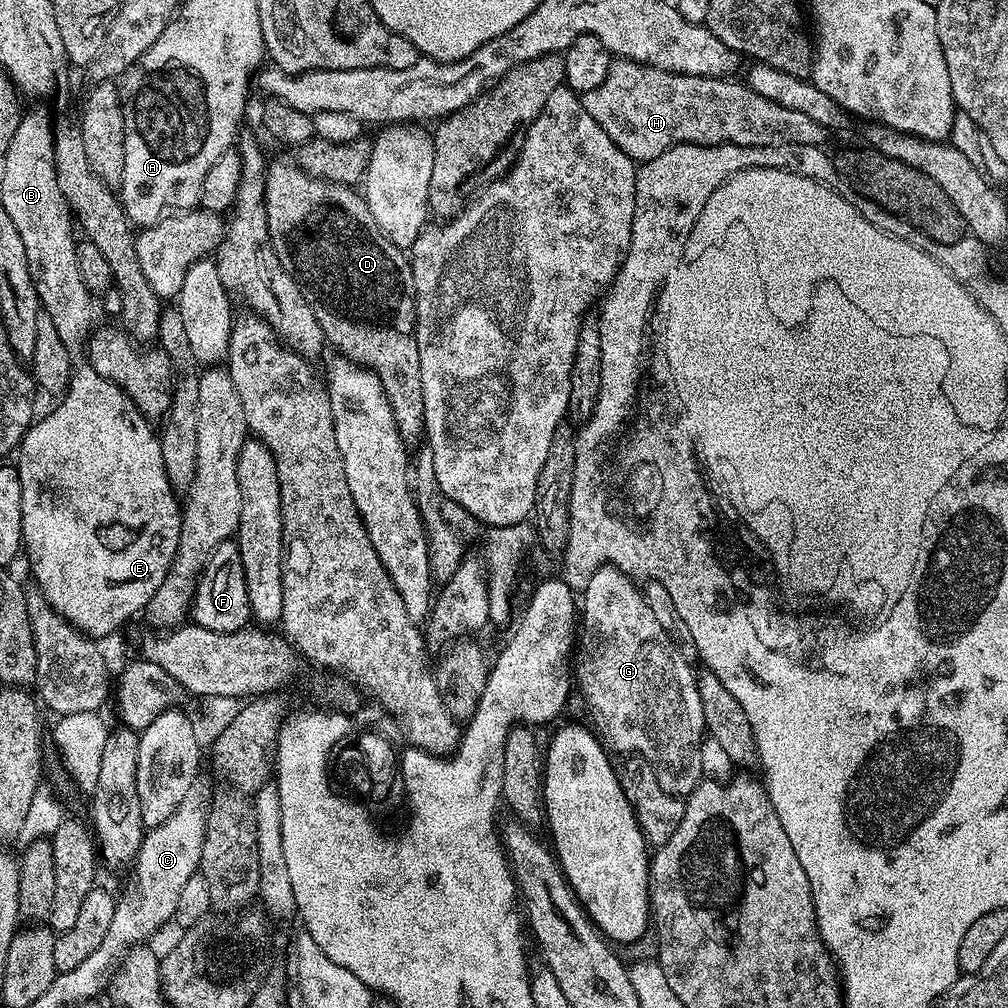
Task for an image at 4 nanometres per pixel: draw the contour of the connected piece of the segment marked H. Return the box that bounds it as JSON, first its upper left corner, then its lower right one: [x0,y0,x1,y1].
[582,58,830,162]

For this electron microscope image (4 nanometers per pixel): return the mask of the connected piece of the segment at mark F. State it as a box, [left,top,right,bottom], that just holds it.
[190,539,252,632]

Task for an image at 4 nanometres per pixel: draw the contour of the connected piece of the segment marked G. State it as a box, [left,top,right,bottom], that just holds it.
[574,566,706,798]

